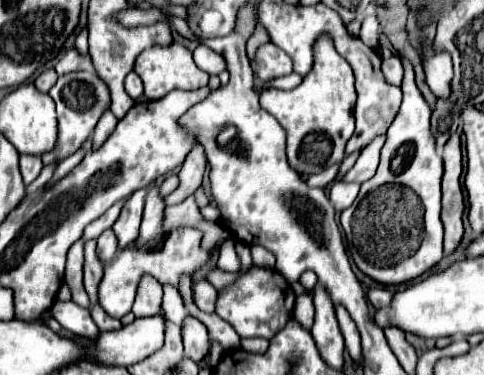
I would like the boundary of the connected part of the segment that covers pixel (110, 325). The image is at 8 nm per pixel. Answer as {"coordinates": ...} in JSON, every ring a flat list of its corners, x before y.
{"coordinates":[[95,305,95,307,91,309,91,317,95,319,95,323,97,323,97,327,99,327,101,331,117,331,117,329,123,327,121,321,109,317,109,315,103,311,101,305]]}

